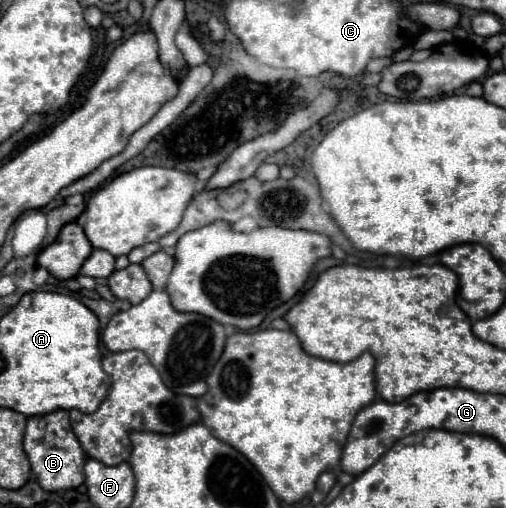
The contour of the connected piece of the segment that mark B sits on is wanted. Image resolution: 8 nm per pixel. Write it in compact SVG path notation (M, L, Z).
M53 411L47 415L29 417L23 447L25 447L25 453L29 457L31 471L45 491L77 489L85 481L83 465L87 461L87 455L81 449L81 443L77 441L77 437L71 429L69 411Z

